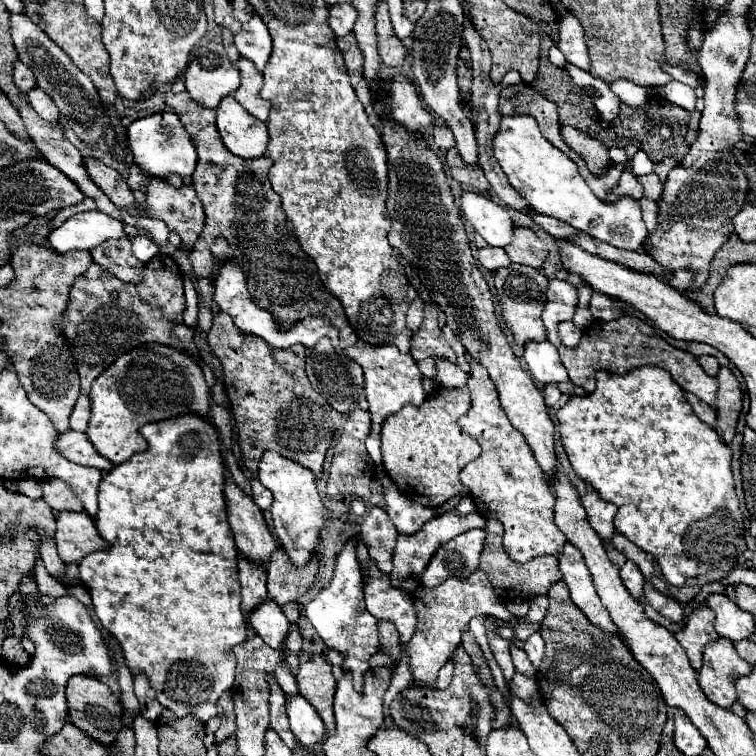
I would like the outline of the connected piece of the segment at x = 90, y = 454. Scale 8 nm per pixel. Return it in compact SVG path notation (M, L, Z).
M65 431L59 433L55 439L55 449L69 461L79 463L79 465L87 465L87 467L97 467L101 471L109 471L113 467L111 461L103 459L95 447L91 445L91 441L87 439L85 433L79 431Z

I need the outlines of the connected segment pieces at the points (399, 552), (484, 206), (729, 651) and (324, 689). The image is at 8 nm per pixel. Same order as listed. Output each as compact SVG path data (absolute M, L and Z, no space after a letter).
M455 509L445 513L445 515L437 515L433 519L429 519L427 523L423 523L423 527L415 533L415 535L399 535L395 551L393 551L393 571L391 571L391 585L399 587L407 593L411 593L419 583L421 583L421 573L427 567L431 555L437 551L437 547L449 539L453 539L455 535L469 531L473 527L485 527L485 519L473 511L469 515L461 515Z
M461 191L459 203L465 219L489 245L507 247L507 243L511 243L513 221L501 205L473 191Z
M721 637L705 647L699 685L709 701L731 709L737 699L735 681L741 675L751 675L751 665L739 657L731 639Z
M299 653L299 673L295 675L299 693L317 709L321 715L327 733L335 731L335 719L333 719L333 693L335 693L335 677L331 665L315 653Z

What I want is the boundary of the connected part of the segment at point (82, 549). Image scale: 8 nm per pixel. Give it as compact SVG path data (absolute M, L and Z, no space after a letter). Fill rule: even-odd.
M59 513L55 543L63 563L79 563L95 551L109 549L109 543L97 533L95 521L85 513Z

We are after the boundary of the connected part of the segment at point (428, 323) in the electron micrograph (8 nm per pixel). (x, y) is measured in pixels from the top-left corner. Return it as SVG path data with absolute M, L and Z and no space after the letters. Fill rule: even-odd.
M423 293L425 301L425 317L421 327L411 337L411 357L413 359L427 359L431 355L443 355L455 363L455 351L443 339L441 329L437 327L437 305Z

